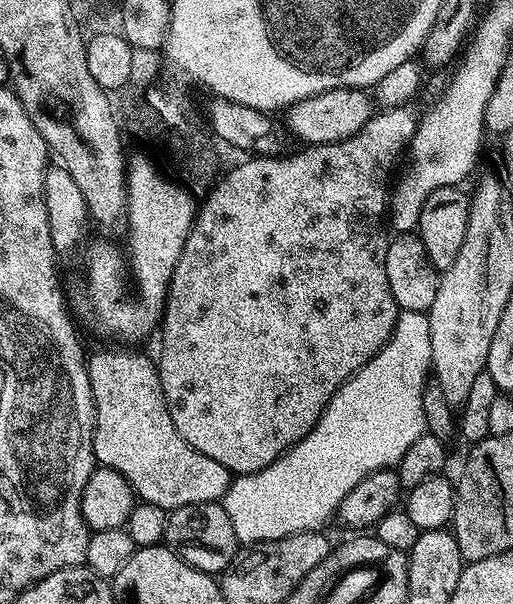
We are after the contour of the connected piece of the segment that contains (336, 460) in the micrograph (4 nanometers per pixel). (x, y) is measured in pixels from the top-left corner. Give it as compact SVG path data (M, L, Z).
M401 311L393 327L393 336L381 346L378 355L373 356L334 393L311 431L271 465L259 472L238 474L230 482L223 506L227 509L227 517L231 517L231 525L235 525L238 544L252 545L282 539L300 531L324 528L324 523L336 516L343 497L347 497L359 481L376 471L396 468L403 453L411 449L411 441L426 434L421 394L425 392L430 378L432 362L428 314L424 311Z

